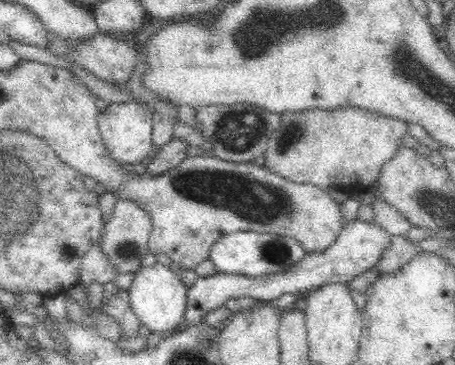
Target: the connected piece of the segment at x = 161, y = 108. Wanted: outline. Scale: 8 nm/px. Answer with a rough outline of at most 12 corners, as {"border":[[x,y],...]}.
{"border":[[153,102],[152,142],[160,149],[175,139],[178,109]]}

